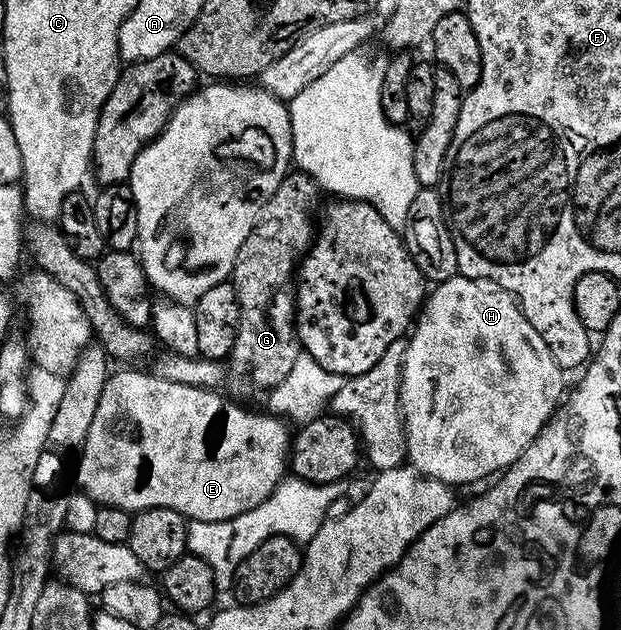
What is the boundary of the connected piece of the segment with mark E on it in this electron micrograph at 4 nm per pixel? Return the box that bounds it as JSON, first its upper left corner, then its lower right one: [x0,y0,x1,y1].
[74,368,292,521]

